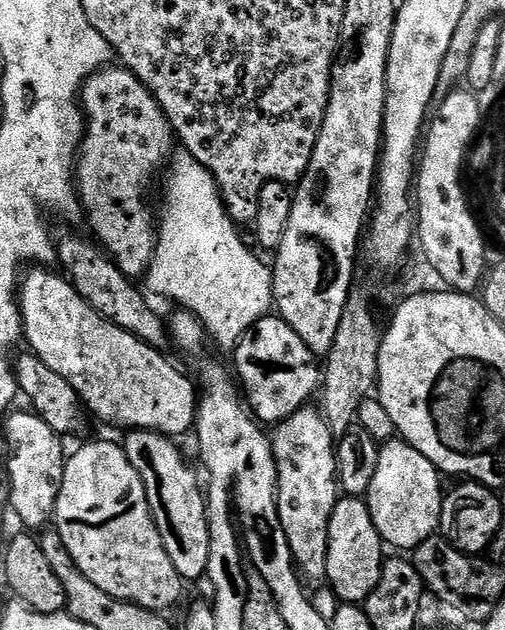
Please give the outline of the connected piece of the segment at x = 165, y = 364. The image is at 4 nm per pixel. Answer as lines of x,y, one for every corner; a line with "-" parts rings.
42,265
27,270
16,292
29,350
49,369
64,377
75,390
81,406
102,423
156,431
167,437
179,437
189,427
191,430
196,423
199,396
189,377
181,375
161,350
149,347
132,333
100,317
100,313
76,293
65,274
50,270
54,269

